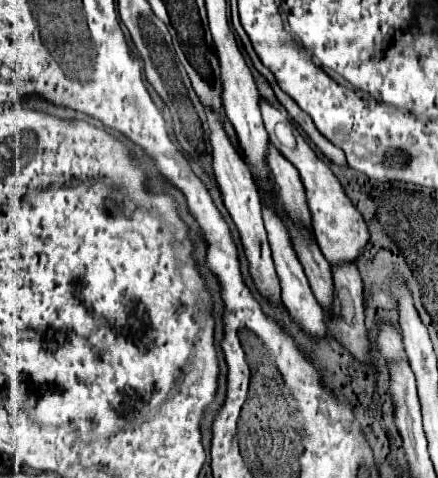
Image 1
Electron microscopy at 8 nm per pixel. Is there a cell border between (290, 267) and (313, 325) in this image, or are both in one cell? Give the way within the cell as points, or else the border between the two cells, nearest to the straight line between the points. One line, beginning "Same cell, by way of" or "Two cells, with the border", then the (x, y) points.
Same cell, by way of (306, 295)

